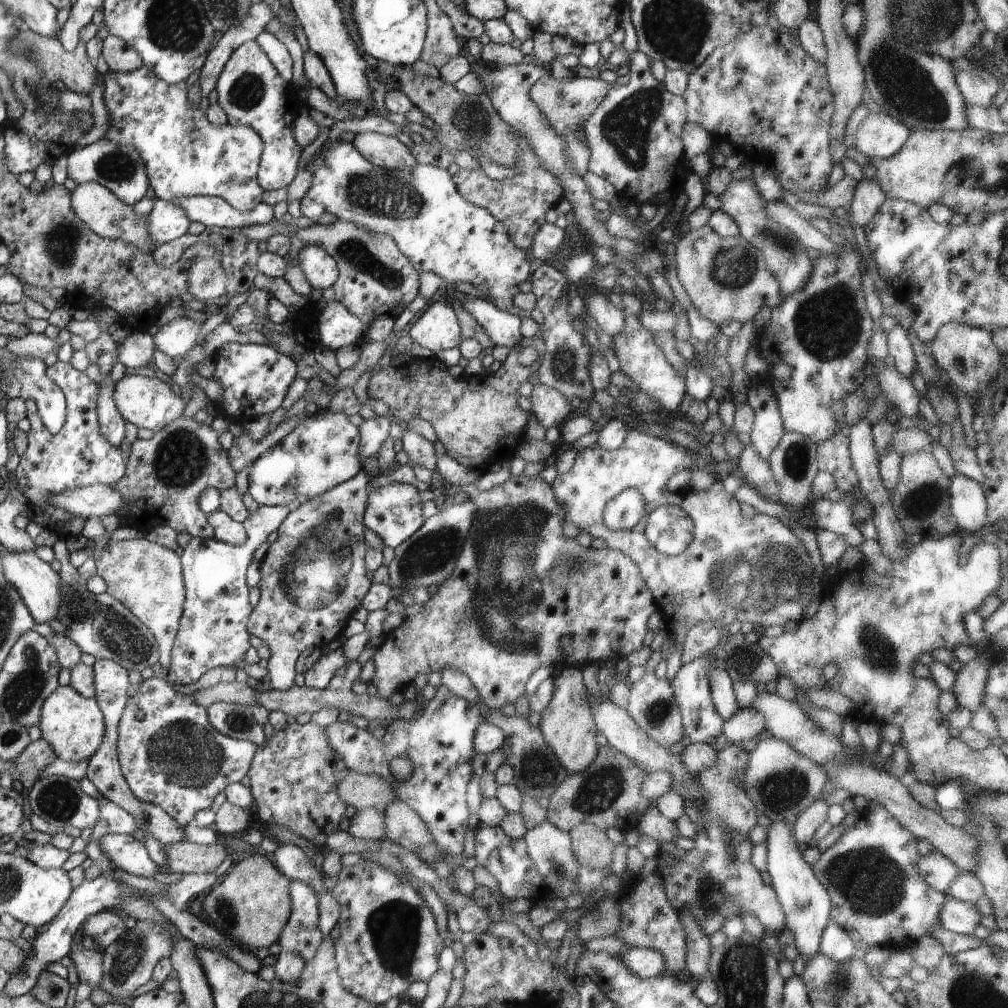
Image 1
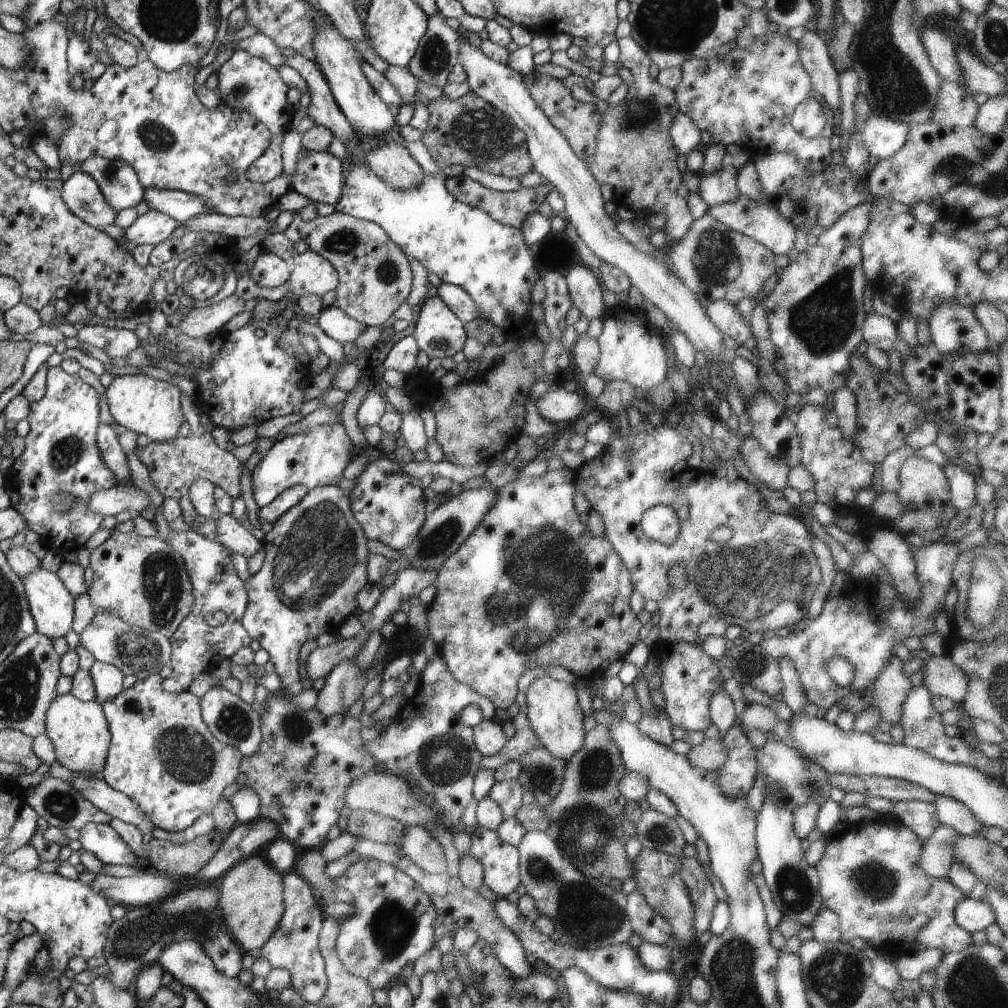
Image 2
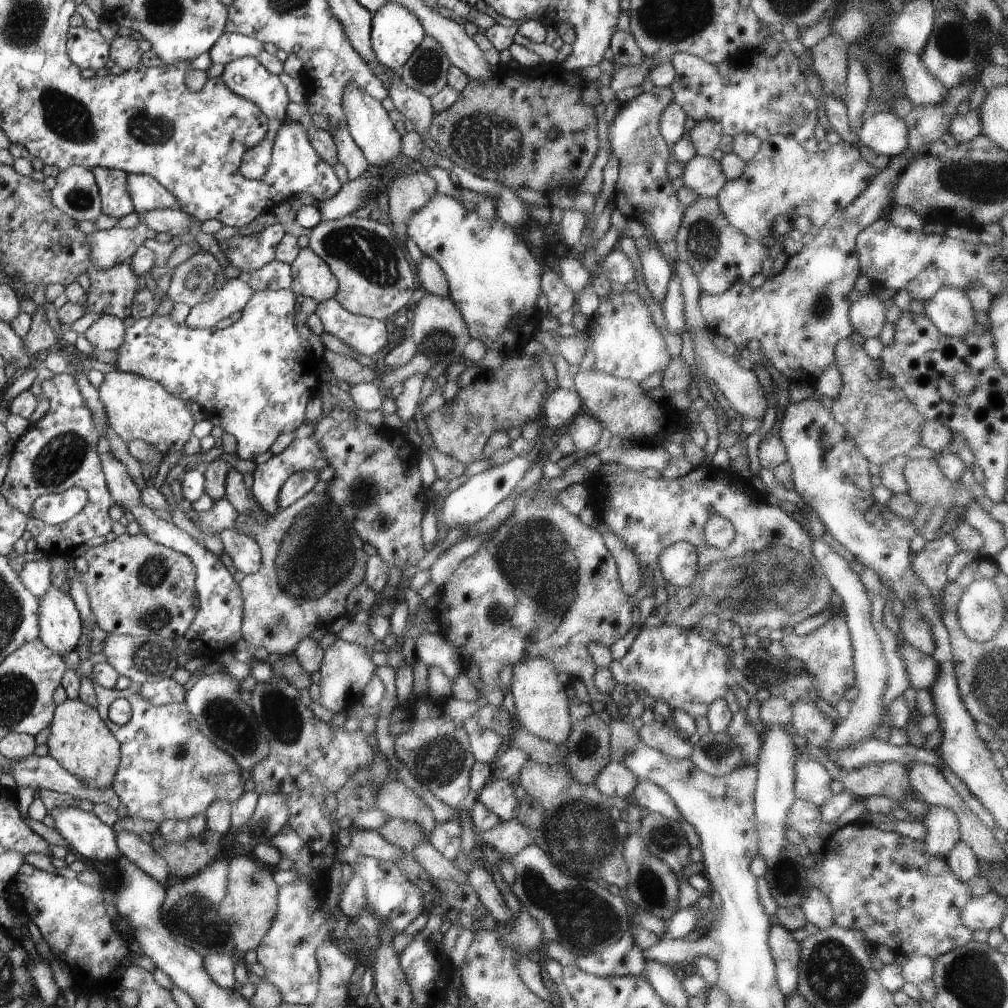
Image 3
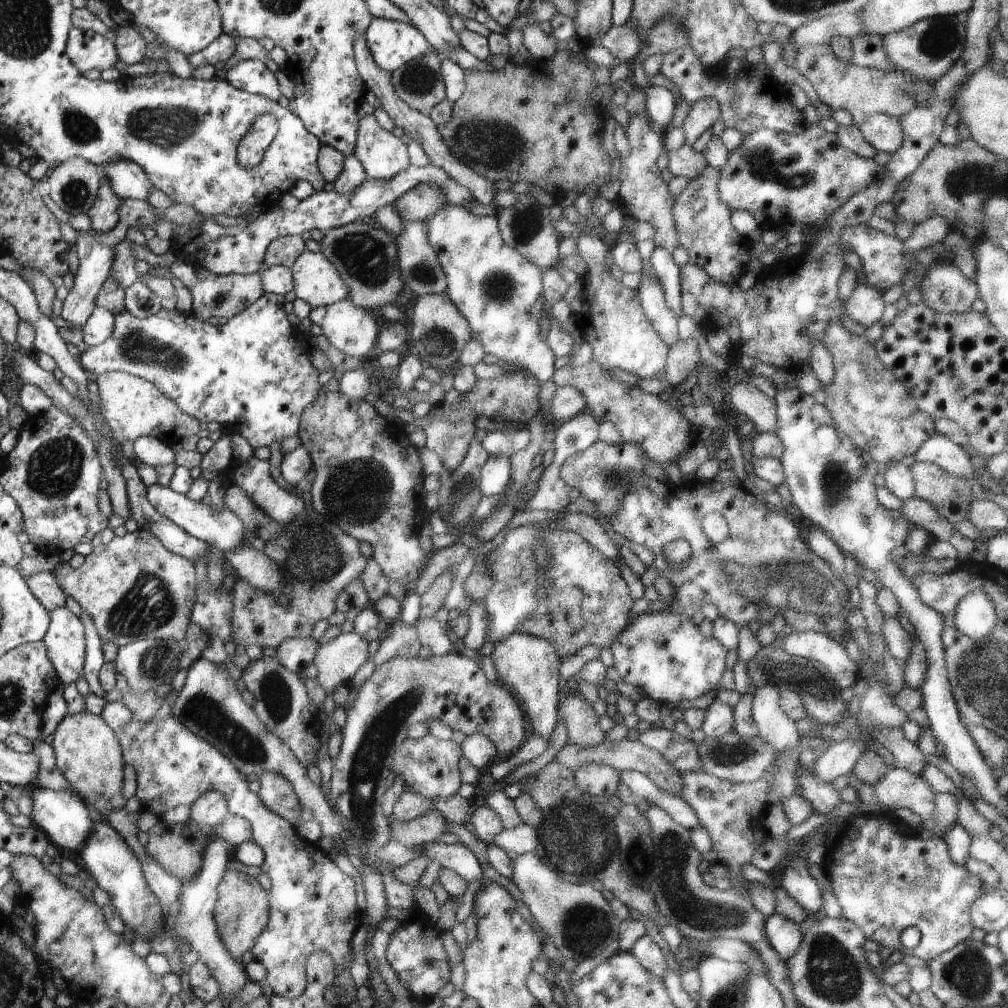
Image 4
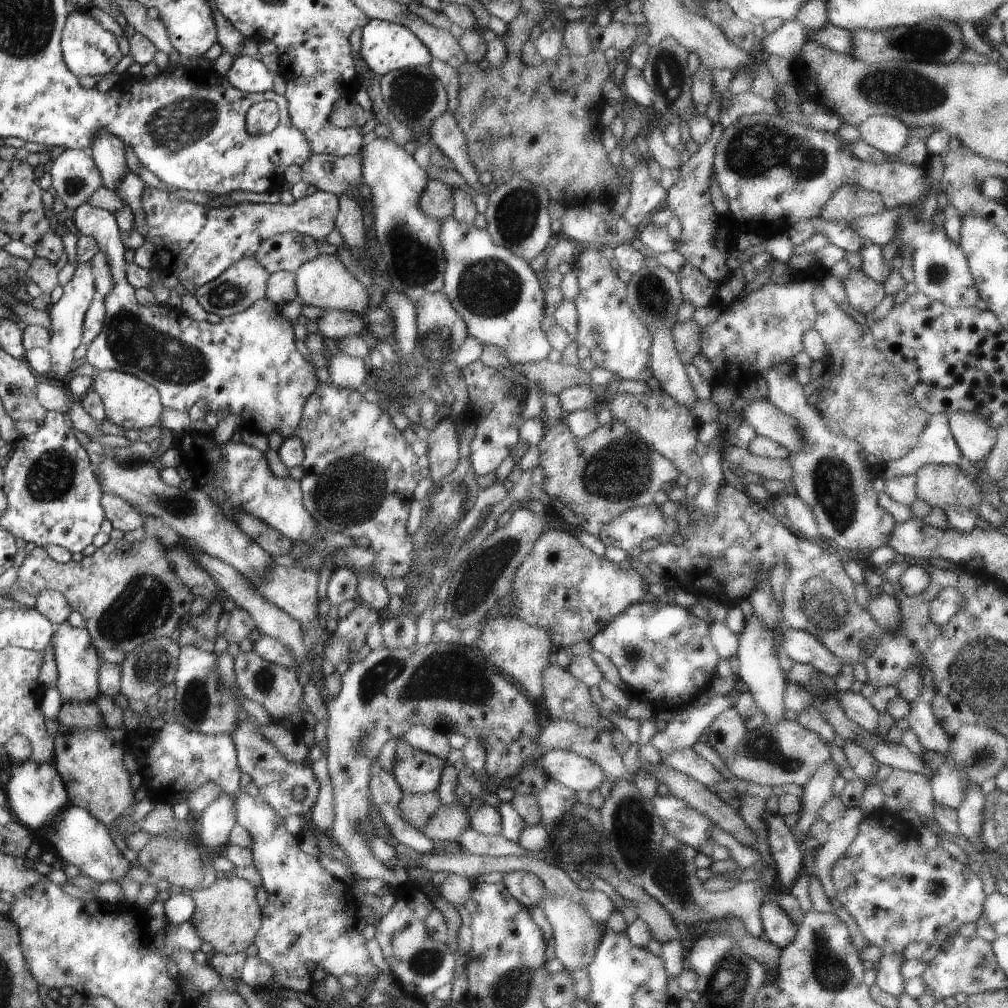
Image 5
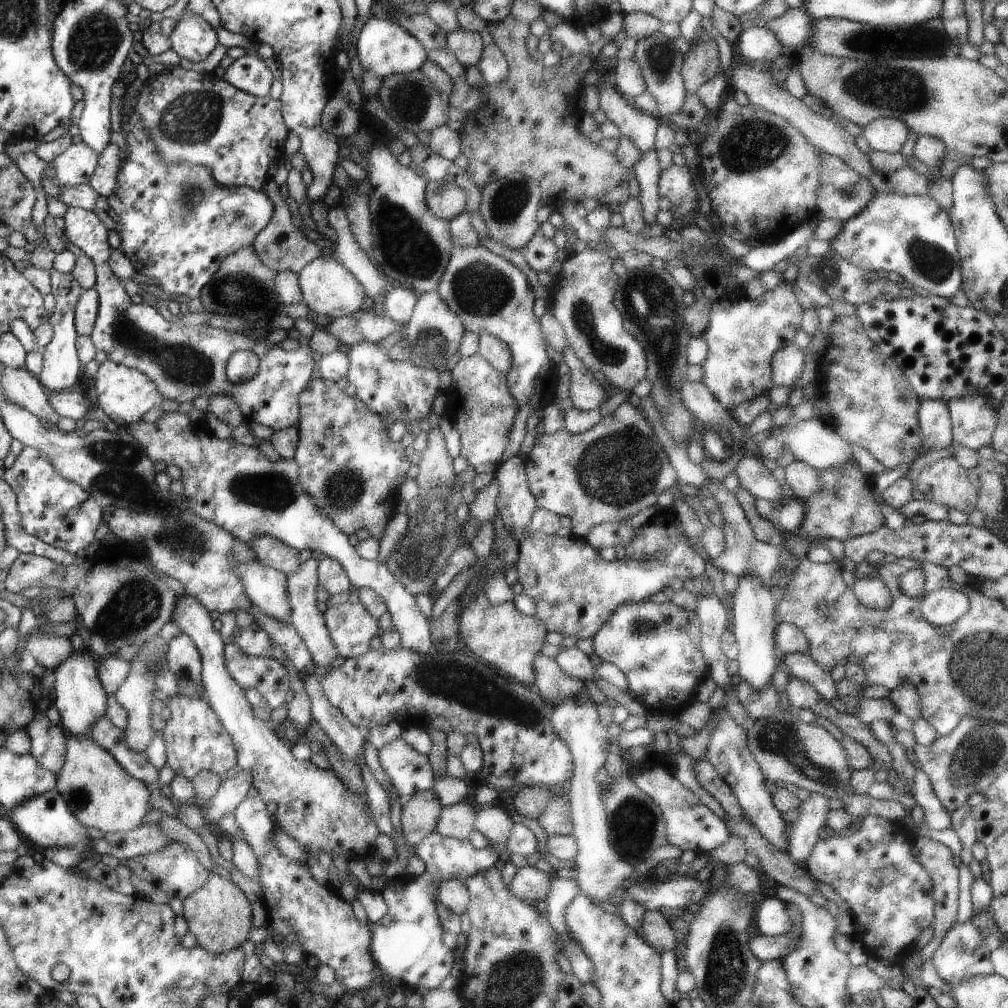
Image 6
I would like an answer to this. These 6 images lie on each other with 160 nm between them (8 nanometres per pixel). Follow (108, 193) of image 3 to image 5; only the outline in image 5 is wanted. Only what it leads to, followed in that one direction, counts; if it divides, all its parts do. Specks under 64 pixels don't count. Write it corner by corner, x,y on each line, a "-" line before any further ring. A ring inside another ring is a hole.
84,203
73,211
73,221
80,234
96,240
99,250
107,257
114,281
113,289
103,298
106,314
102,330
87,345
83,362
94,366
97,372
119,370
136,375
157,387
161,402
168,408
188,413
197,400
204,398
210,412
226,410
240,415
243,428
260,435
278,432
284,439
296,437
304,420
305,402
318,388
318,378
314,366
296,350
294,330
285,317
277,314
277,305
264,298
244,312
227,316
218,323
191,320
182,310
167,304
141,305
136,298
136,289
126,278
128,260
124,258
126,248
120,239
116,217
110,211

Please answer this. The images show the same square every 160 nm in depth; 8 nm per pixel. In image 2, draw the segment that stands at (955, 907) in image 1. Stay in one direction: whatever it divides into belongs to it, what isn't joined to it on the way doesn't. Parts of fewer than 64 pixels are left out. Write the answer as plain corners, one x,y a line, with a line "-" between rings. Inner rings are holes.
964,899
960,901
954,911
955,921
970,934
978,930
986,930
995,923
996,915
992,905
986,901

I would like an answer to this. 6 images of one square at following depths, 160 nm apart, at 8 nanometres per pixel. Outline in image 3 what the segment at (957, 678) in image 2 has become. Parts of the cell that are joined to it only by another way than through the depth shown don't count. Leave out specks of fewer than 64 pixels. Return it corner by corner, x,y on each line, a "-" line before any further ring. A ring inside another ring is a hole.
901,640
898,649
901,659
905,662
910,684
916,690
932,690
939,668
932,655
925,655
915,646

